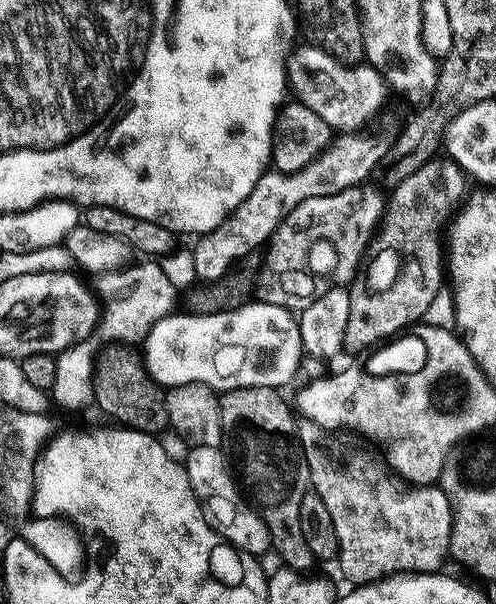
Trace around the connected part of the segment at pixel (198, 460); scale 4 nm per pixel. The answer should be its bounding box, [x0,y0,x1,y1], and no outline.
[183,446,271,558]

